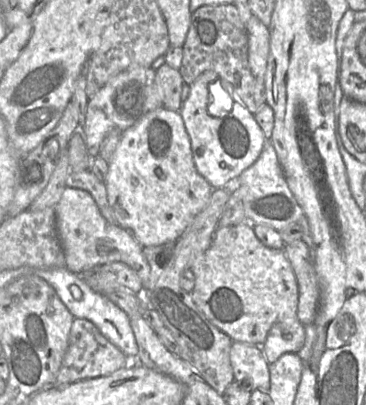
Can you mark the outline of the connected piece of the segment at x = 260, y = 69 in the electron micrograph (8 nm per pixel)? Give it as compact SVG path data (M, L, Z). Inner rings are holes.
M256 16L245 24L248 36L248 64L253 76L264 82L269 55L269 30Z

